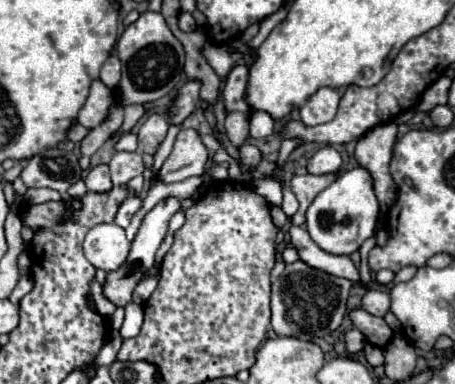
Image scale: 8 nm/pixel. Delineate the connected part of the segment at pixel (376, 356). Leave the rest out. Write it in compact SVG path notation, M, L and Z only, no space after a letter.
M365 344L363 352L365 352L365 358L371 366L381 366L383 364L383 350L381 348L377 348L373 344Z

